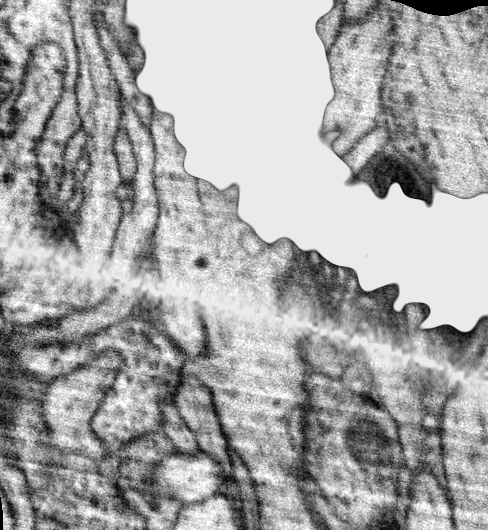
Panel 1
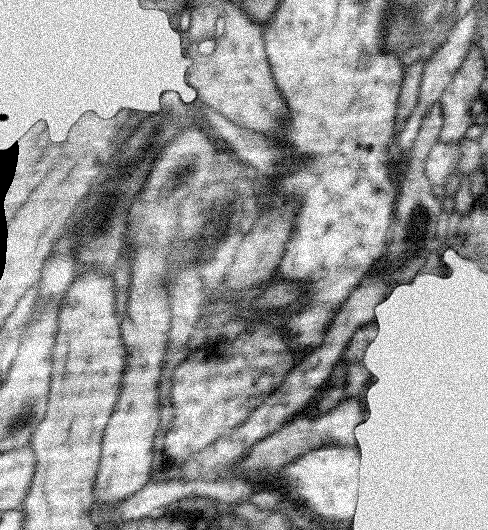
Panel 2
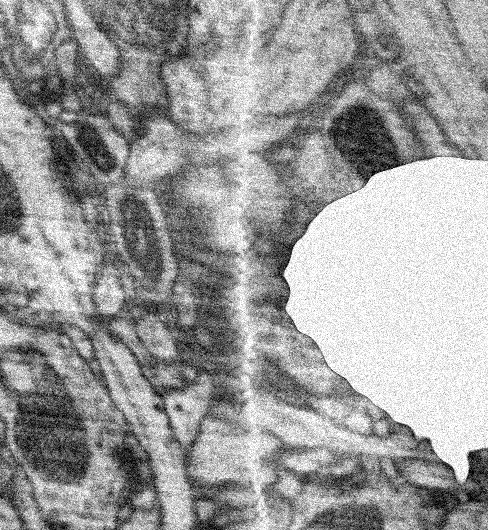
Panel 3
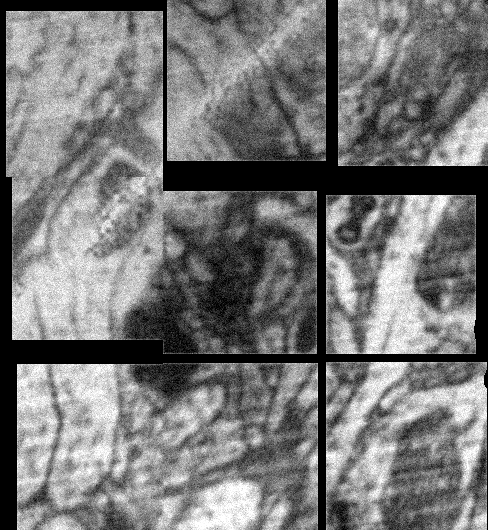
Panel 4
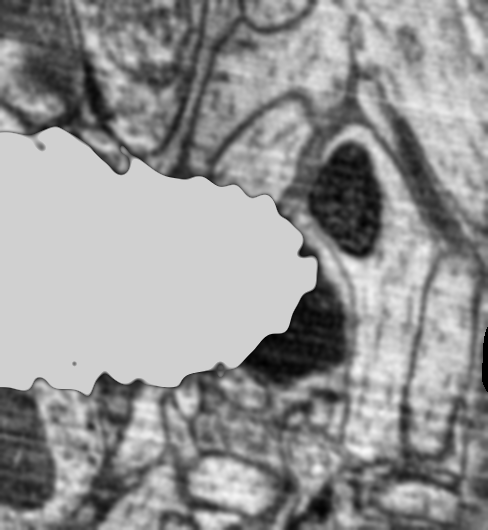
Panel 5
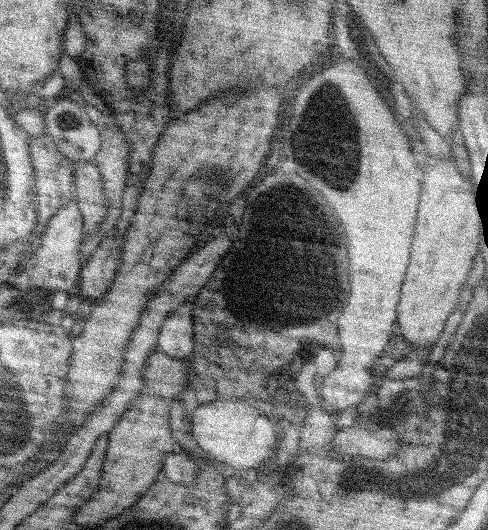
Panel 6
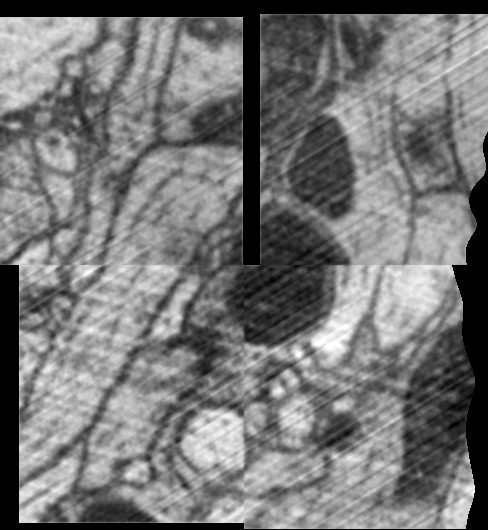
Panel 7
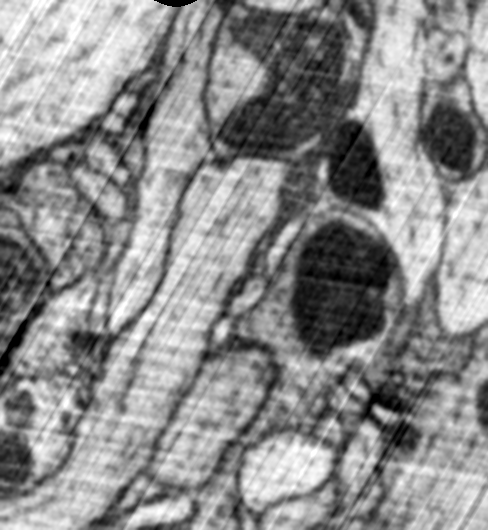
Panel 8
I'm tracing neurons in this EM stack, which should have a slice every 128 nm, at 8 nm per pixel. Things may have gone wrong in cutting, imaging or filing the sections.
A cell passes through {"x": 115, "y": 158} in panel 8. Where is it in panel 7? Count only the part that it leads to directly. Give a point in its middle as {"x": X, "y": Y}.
{"x": 52, "y": 145}

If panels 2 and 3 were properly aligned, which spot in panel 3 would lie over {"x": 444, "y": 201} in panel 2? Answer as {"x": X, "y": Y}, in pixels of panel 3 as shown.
{"x": 104, "y": 188}

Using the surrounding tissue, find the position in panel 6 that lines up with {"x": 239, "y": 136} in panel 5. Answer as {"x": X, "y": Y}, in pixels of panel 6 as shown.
{"x": 219, "y": 85}

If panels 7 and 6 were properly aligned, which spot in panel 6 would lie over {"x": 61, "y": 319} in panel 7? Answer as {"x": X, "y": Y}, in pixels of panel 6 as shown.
{"x": 76, "y": 322}

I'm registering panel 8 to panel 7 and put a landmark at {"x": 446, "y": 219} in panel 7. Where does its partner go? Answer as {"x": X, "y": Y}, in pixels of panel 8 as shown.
{"x": 478, "y": 210}

